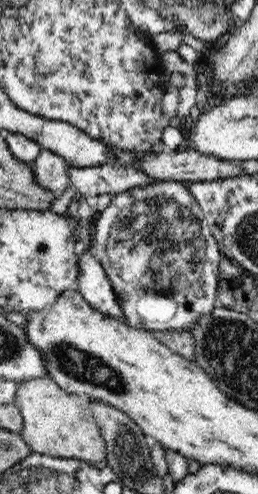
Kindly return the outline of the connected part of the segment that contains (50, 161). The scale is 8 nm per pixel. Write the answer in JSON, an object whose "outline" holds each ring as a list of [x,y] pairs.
{"outline":[[[42,148],[37,159],[32,163],[36,173],[36,183],[44,189],[60,194],[71,183],[68,176],[68,164],[57,154]]]}

